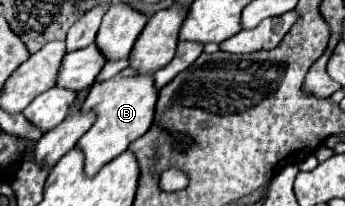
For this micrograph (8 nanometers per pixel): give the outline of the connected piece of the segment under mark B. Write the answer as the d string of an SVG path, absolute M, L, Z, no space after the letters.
M116 75L112 79L98 81L92 85L88 97L82 103L82 109L84 111L94 109L98 119L92 125L92 129L84 133L78 141L78 147L86 155L84 171L90 177L96 175L102 165L124 153L132 141L136 141L150 129L154 119L156 99L158 99L158 89L154 87L154 75L136 75L136 77Z

